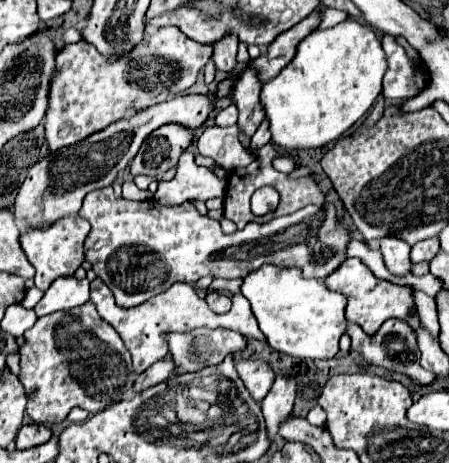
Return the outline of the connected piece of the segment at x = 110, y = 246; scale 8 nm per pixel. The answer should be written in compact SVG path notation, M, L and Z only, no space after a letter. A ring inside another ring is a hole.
M108 186L104 190L96 190L88 194L78 214L86 218L92 226L86 238L86 260L92 262L92 270L112 290L116 304L120 308L134 308L138 304L144 304L152 296L168 290L168 286L172 286L174 282L196 284L202 276L228 278L228 280L244 278L244 274L258 270L262 264L296 266L304 270L306 278L324 280L346 260L346 248L352 240L350 228L342 224L342 220L338 218L338 210L334 204L322 204L322 206L310 204L294 214L274 218L266 224L250 222L240 232L224 234L220 230L220 222L202 216L192 202L184 202L178 206L162 206L154 198L142 202L130 202L124 198L116 198L112 186Z

